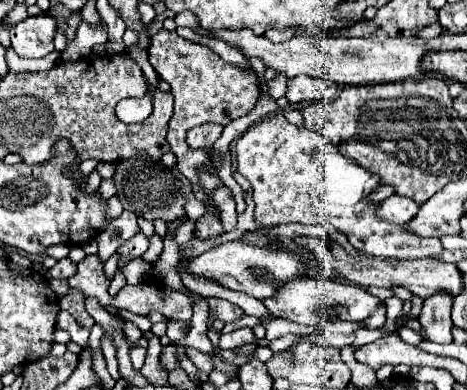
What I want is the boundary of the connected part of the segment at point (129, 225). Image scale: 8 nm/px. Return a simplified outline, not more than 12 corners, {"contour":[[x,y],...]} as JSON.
{"contour":[[123,211],[97,235],[101,263],[137,235],[137,217]]}

